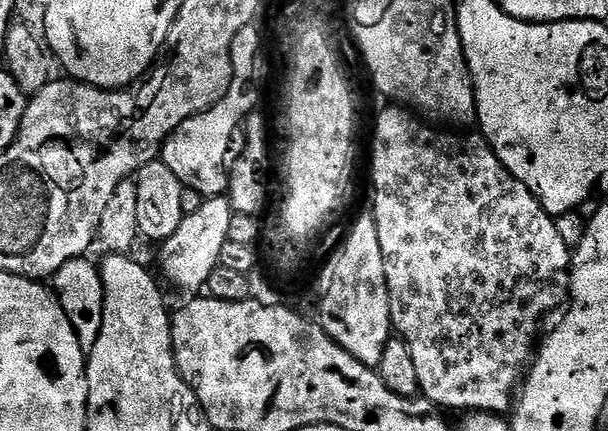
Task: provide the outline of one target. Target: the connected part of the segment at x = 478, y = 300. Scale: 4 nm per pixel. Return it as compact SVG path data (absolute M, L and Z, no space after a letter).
M402 106L390 107L394 108L384 109L374 124L374 161L370 164L370 176L374 179L372 215L376 230L380 233L380 254L384 254L384 274L390 295L390 322L393 331L408 342L408 350L412 350L412 358L416 361L416 374L420 377L421 395L431 404L442 410L466 408L462 410L509 413L512 401L536 355L536 345L543 331L542 319L569 301L572 250L564 238L560 238L557 219L549 216L541 202L528 190L528 186L521 184L503 166L489 142L481 135L453 136L450 132L437 132L421 124L413 111Z

